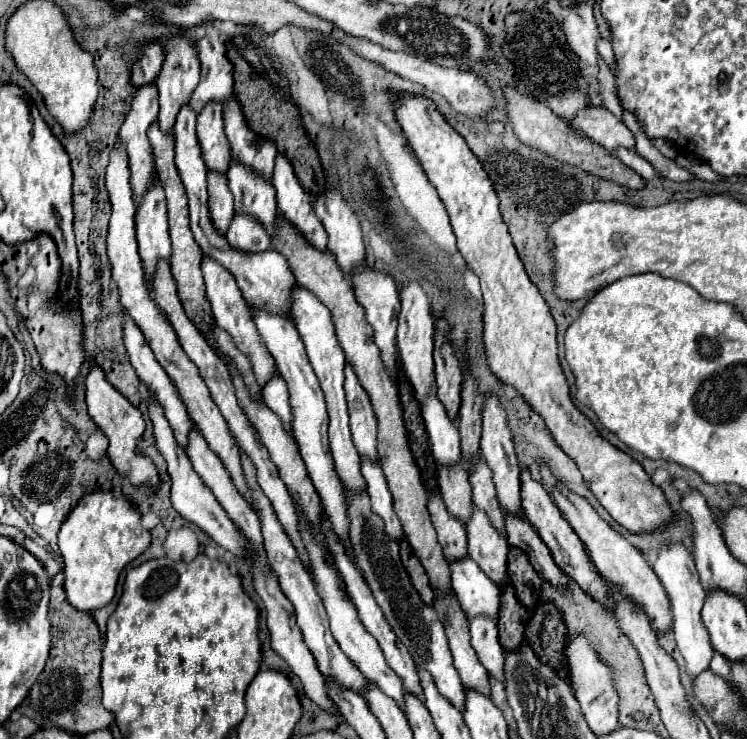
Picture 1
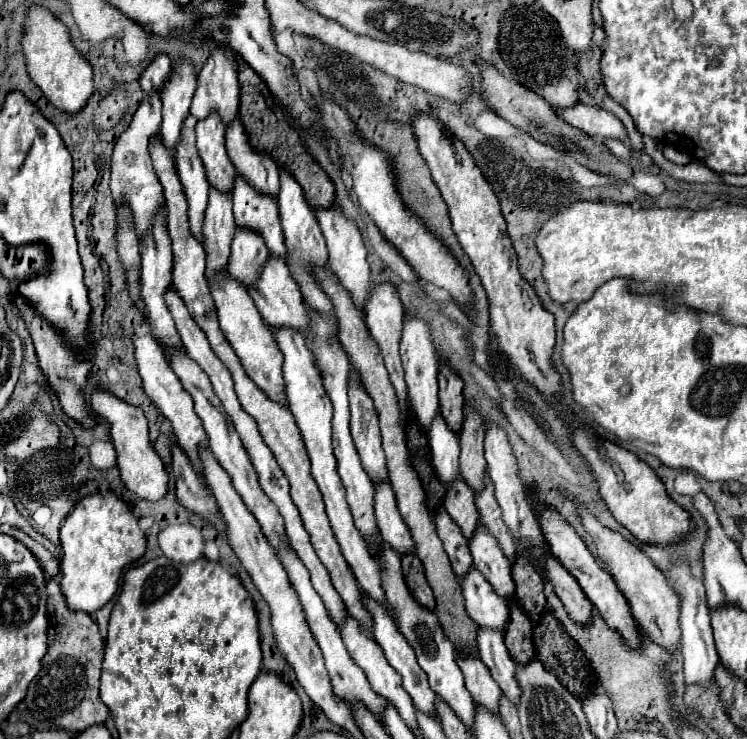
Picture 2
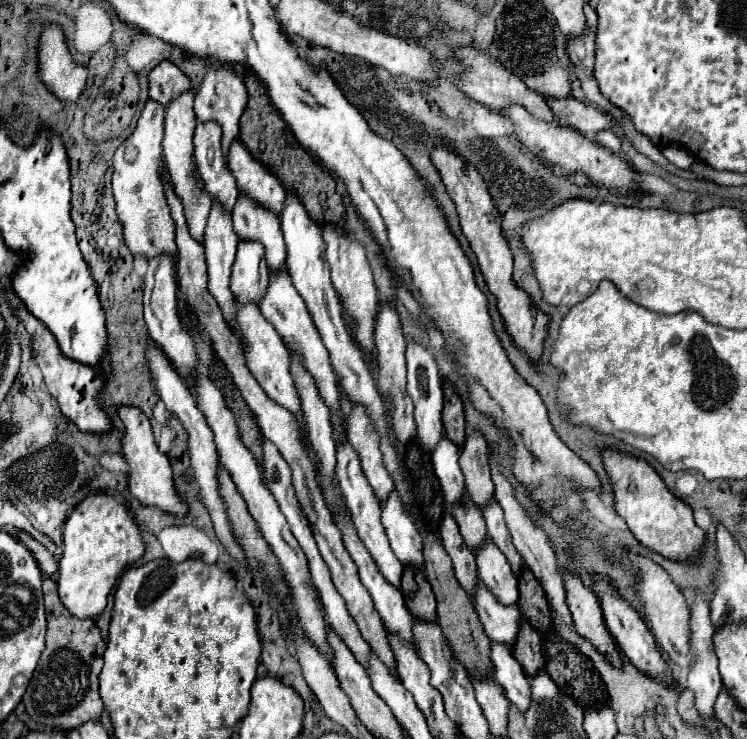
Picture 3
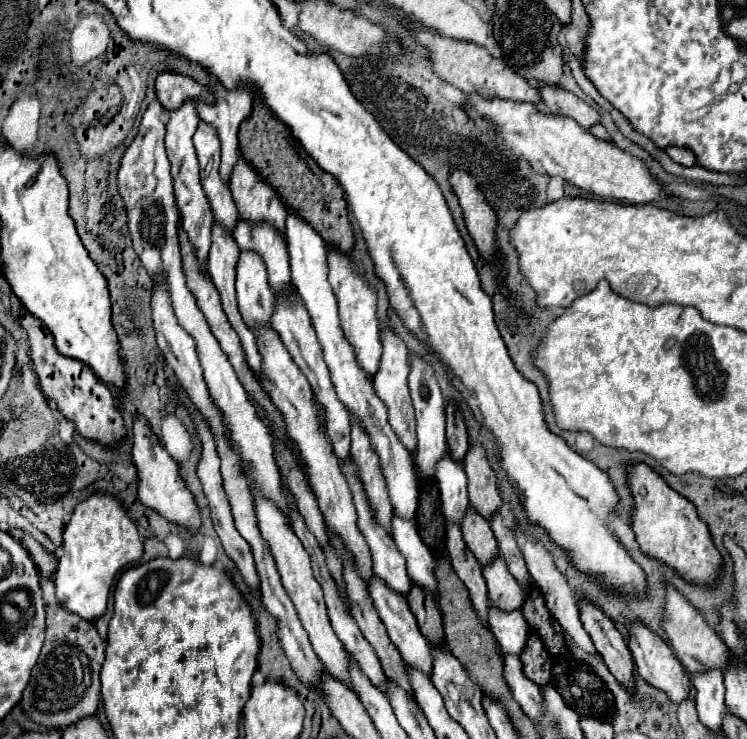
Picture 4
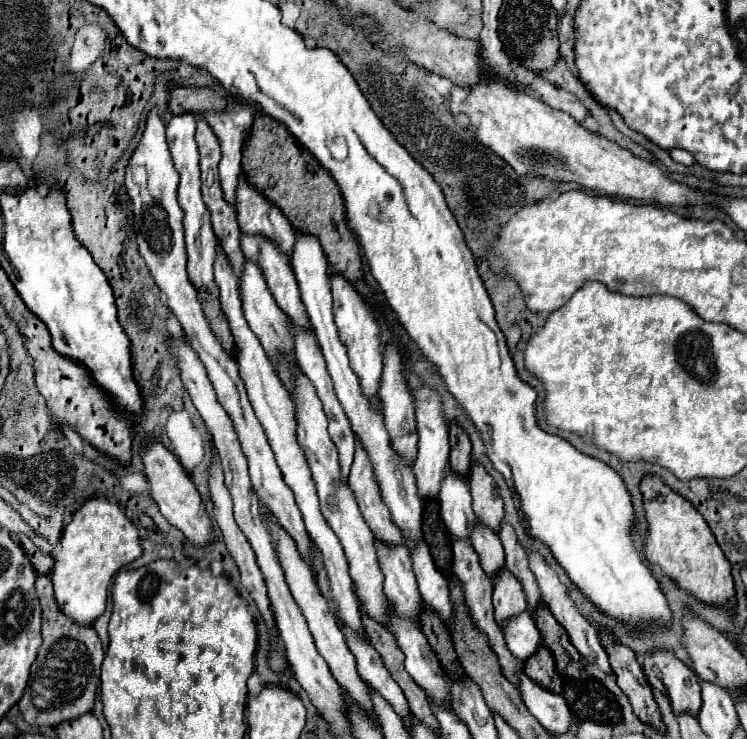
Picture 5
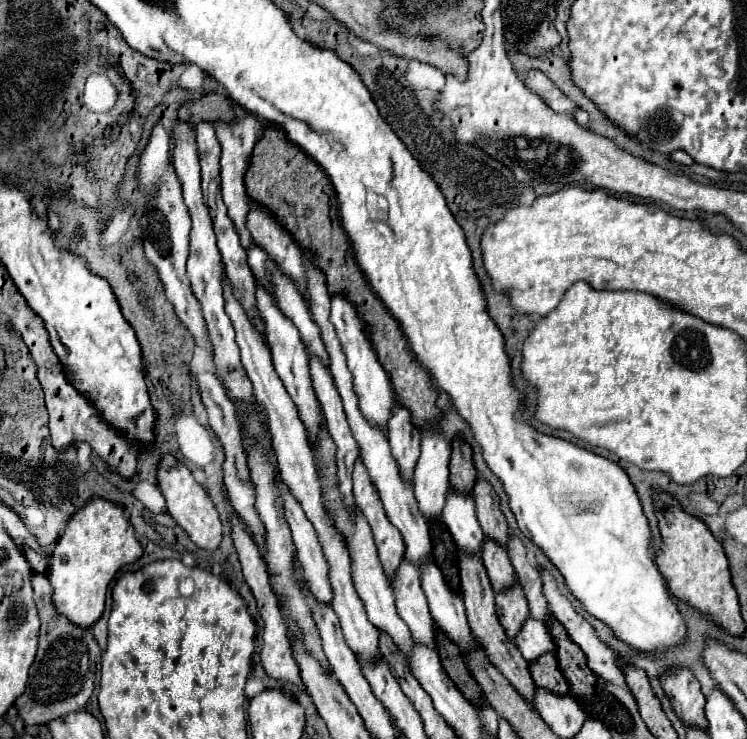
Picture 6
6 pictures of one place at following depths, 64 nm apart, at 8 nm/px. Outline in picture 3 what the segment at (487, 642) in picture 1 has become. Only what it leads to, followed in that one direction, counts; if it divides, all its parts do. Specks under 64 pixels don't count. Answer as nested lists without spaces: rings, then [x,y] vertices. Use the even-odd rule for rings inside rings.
[[[490,642],[490,660],[492,660],[492,676],[506,690],[506,698],[520,710],[526,712],[530,704],[530,686],[526,682],[524,670],[514,660],[510,648],[506,644]]]

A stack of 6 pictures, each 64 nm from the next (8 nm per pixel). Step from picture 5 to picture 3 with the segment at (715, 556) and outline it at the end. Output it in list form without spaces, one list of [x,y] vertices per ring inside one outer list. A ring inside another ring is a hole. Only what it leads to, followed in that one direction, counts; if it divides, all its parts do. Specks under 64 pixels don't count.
[[[612,448],[610,456],[602,458],[602,464],[614,492],[614,510],[624,518],[628,530],[642,546],[672,560],[688,560],[698,554],[704,542],[704,530],[696,526],[692,508],[666,488],[658,472],[646,464],[646,460]]]

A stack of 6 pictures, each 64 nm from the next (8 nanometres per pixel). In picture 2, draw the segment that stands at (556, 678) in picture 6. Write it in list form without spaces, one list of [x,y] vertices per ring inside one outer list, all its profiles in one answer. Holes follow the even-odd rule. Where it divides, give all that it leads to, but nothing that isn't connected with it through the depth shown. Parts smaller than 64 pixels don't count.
[[[508,600],[510,618],[504,630],[504,644],[510,652],[510,656],[518,664],[526,664],[534,658],[534,644],[532,644],[532,622],[528,616],[520,610],[520,606],[514,600]]]

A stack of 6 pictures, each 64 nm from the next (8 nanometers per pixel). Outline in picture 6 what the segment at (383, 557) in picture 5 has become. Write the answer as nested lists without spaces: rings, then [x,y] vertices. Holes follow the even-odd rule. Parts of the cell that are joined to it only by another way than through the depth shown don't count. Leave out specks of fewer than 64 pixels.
[[[402,558],[396,574],[390,580],[390,586],[392,594],[396,596],[396,610],[408,624],[412,638],[434,648],[434,620],[420,588],[418,568],[408,558]]]

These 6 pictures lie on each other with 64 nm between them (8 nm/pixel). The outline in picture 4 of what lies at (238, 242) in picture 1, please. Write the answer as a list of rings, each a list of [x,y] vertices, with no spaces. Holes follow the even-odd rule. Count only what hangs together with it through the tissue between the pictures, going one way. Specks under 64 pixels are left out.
[[[240,252],[236,266],[236,298],[246,324],[270,322],[274,292],[264,272],[264,260],[256,252]]]

